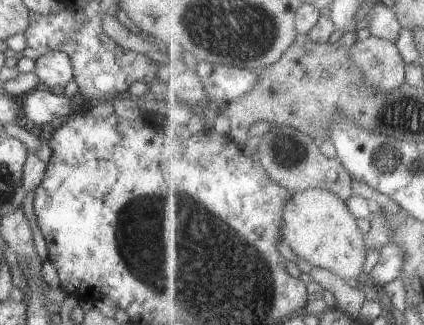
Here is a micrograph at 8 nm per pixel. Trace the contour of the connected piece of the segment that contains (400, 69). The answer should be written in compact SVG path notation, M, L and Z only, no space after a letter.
M371 34L353 46L351 58L365 72L361 84L375 92L395 92L408 83L408 62L396 42Z

